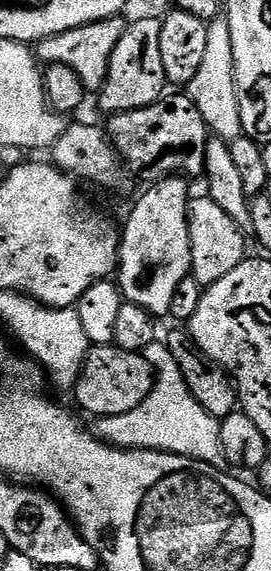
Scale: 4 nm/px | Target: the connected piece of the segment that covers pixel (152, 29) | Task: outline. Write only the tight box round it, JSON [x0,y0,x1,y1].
[97,19,169,114]

